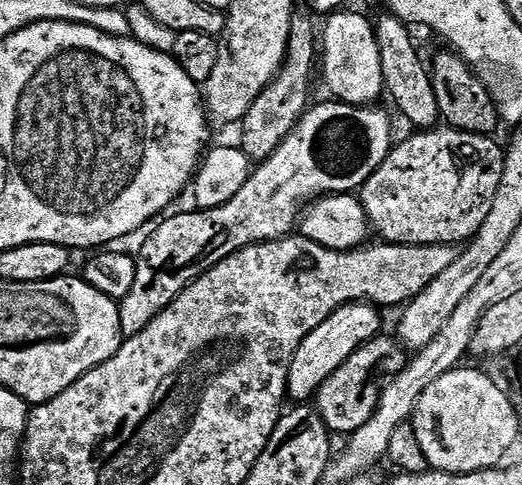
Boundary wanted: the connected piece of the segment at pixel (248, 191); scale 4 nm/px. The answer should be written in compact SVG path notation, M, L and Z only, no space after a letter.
M328 99L325 105L313 104L301 117L294 131L280 144L278 151L267 161L261 161L248 176L248 182L222 207L180 213L177 217L165 216L160 226L149 235L136 257L136 278L134 287L119 302L120 328L128 337L138 335L157 317L190 283L194 283L203 273L210 271L222 259L234 255L248 245L258 245L261 241L278 241L289 236L297 228L306 206L317 197L327 197L338 193L355 194L382 167L386 155L394 148L392 141L392 121L380 107L372 105L348 105L344 101Z

